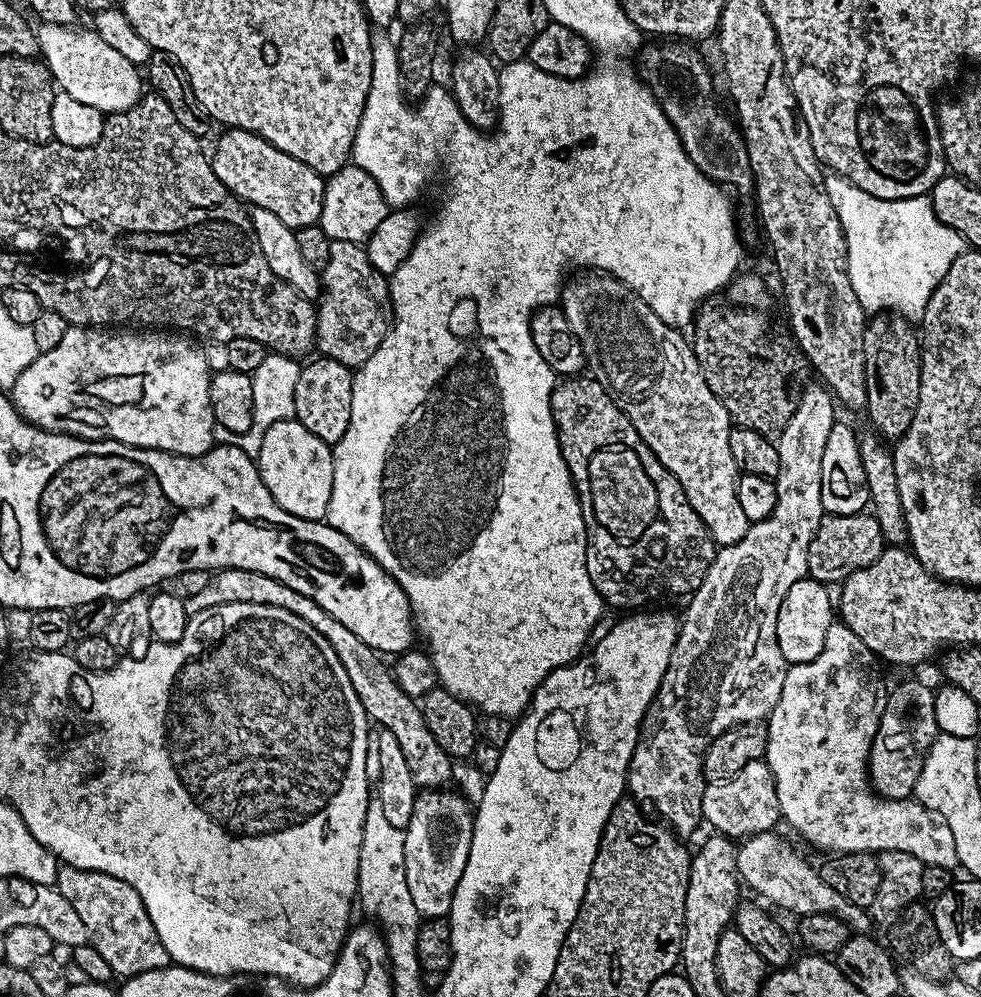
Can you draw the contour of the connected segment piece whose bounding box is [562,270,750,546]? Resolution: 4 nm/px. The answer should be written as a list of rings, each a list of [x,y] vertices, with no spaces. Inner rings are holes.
[[[584,270],[581,276],[567,281],[562,288],[564,316],[570,322],[574,334],[584,345],[584,359],[591,375],[614,399],[630,418],[634,430],[654,450],[658,462],[674,474],[680,489],[686,494],[690,506],[702,518],[706,530],[717,545],[738,542],[746,534],[749,520],[738,503],[736,482],[738,469],[734,454],[730,454],[730,421],[726,406],[710,390],[706,378],[696,361],[693,345],[684,341],[685,333],[671,328],[641,296],[637,296],[627,284],[599,270]]]

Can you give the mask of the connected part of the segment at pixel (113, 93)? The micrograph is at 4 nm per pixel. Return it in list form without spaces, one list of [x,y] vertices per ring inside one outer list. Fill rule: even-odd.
[[[72,26],[65,27],[64,36],[48,36],[45,40],[43,37],[38,44],[39,55],[52,71],[57,89],[105,114],[125,112],[127,108],[133,108],[146,88],[141,69],[132,64],[130,58],[122,58],[122,54],[118,54],[114,46],[106,46],[106,42],[102,42],[96,31],[75,32],[76,30]]]

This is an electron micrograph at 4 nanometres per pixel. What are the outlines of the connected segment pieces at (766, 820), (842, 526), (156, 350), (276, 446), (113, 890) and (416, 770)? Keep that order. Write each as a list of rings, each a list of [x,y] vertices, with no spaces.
[[[764,760],[746,762],[734,778],[720,784],[708,784],[702,794],[702,817],[719,835],[729,838],[747,838],[771,832],[781,823],[778,790],[774,774]]]
[[[867,511],[842,514],[841,516],[825,514],[820,520],[818,530],[812,535],[812,541],[808,547],[808,576],[821,582],[829,582],[828,580],[843,582],[850,574],[854,574],[854,570],[862,570],[873,564],[885,547],[886,541],[876,517]]]
[[[69,326],[62,342],[54,346],[54,350],[39,353],[30,366],[23,368],[10,387],[10,399],[16,405],[20,415],[38,428],[47,432],[67,432],[70,436],[80,436],[83,440],[117,440],[123,444],[133,444],[135,448],[157,448],[163,452],[174,452],[177,456],[201,456],[214,447],[212,440],[212,408],[208,404],[210,398],[210,382],[212,376],[208,372],[208,360],[200,348],[195,348],[188,339],[180,334],[167,336],[164,330],[109,330],[104,326]]]
[[[295,418],[274,422],[262,438],[258,467],[266,490],[290,514],[307,520],[324,520],[328,515],[334,482],[332,448],[322,438],[310,434]]]
[[[69,864],[57,867],[54,886],[78,910],[92,947],[110,962],[117,977],[127,978],[169,967],[166,946],[162,946],[162,938],[158,938],[158,930],[154,930],[154,922],[150,922],[150,914],[146,914],[146,906],[142,906],[142,898],[134,886],[105,872],[91,872]]]
[[[342,622],[336,624],[336,647],[334,654],[338,654],[338,662],[342,662],[342,670],[346,670],[346,678],[350,678],[350,686],[354,686],[354,694],[358,694],[358,702],[362,702],[364,712],[373,725],[379,726],[383,731],[394,734],[398,738],[398,746],[402,746],[402,754],[406,756],[406,763],[417,789],[440,790],[452,776],[454,761],[445,754],[442,746],[430,734],[424,721],[421,705],[399,688],[389,665],[384,665],[381,653],[366,646],[354,630],[346,630]]]

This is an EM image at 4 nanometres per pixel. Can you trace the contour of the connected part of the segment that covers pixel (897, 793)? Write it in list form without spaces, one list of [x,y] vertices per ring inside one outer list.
[[[908,680],[889,691],[888,701],[872,740],[868,755],[868,779],[873,792],[885,800],[906,800],[916,791],[924,755],[936,740],[938,729],[934,718],[934,692],[930,687]]]

